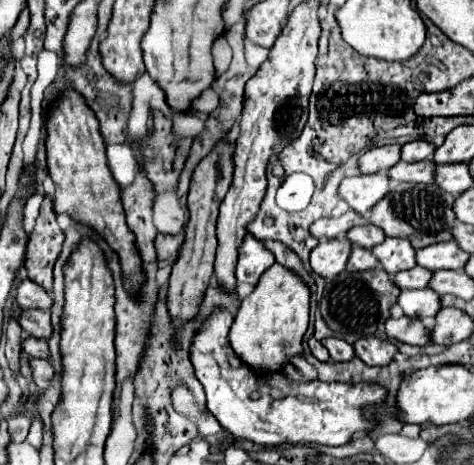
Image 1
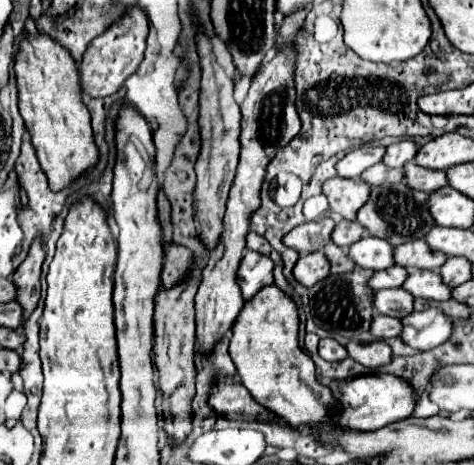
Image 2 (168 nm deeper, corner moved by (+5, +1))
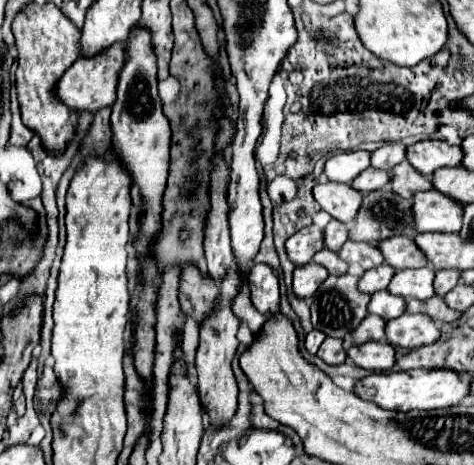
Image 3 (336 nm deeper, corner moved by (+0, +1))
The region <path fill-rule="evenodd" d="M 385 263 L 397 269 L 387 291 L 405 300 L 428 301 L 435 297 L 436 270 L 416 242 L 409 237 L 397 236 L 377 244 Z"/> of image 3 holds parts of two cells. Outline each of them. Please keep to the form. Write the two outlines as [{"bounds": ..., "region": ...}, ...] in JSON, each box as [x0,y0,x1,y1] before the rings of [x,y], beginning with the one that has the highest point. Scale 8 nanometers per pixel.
[{"bounds":[377,236,428,270],"region":[[[397,236],[386,239],[377,244],[384,257],[385,263],[397,270],[411,270],[411,268],[427,267],[428,258],[416,242],[409,237]]]},{"bounds":[387,264,436,301],"region":[[[432,264],[427,267],[397,270],[387,291],[405,300],[428,301],[435,297],[434,279],[436,270]]]}]

